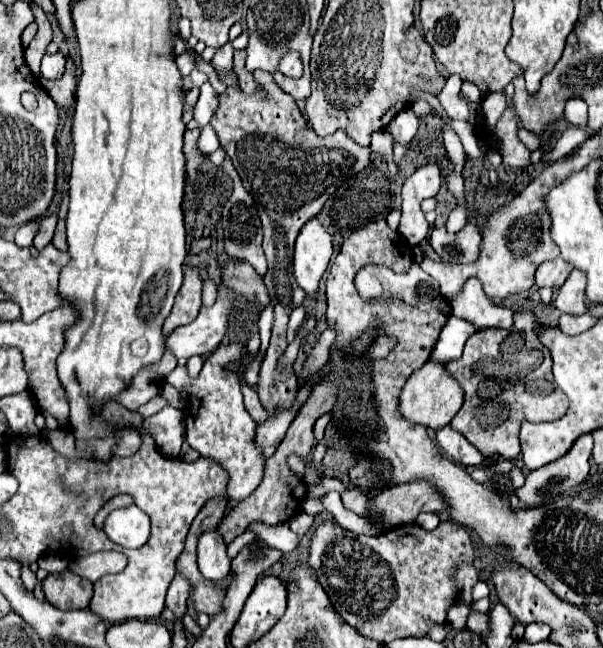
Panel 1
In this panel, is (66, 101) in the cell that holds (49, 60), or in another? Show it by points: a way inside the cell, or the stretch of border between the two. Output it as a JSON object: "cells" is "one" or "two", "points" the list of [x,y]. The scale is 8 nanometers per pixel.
{"cells":"two","points":[[41,75],[46,80],[49,81],[59,80],[64,75],[65,65],[67,64],[68,56]]}

